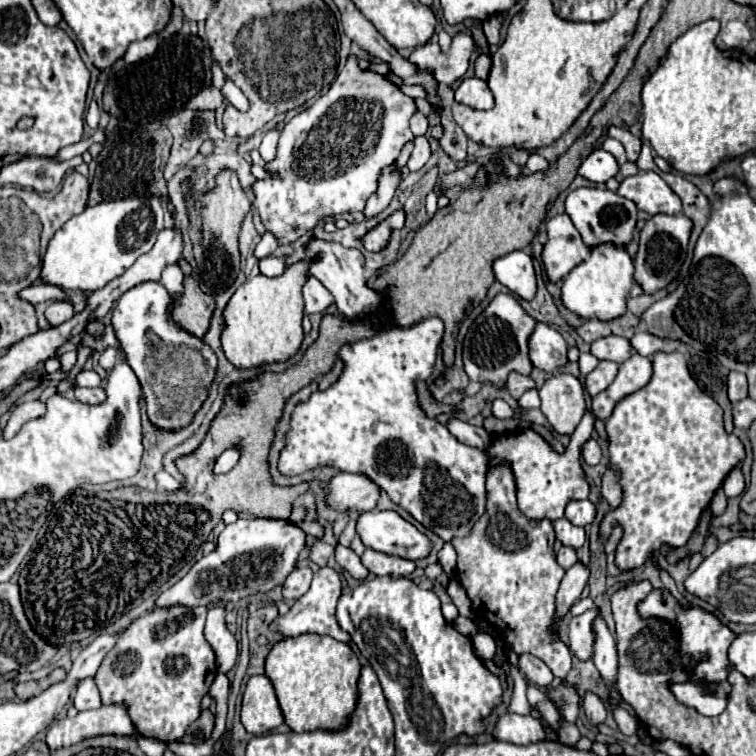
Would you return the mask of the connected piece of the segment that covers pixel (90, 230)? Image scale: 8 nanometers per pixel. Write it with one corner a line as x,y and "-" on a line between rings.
126,196
120,200
86,206
82,214
72,216
50,240
42,264
42,278
64,290
96,292
110,280
124,274
138,256
146,254
162,228
164,208
158,196
150,196
150,202
142,196

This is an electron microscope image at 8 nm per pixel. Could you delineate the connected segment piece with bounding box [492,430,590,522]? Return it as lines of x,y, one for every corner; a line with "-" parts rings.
524,430
518,434
504,434
492,442
496,448
496,456
504,456
512,464
512,472
516,476
518,486
518,508
530,520
558,520
564,518
564,508
570,500
588,498
588,482
584,480
584,472
580,466
580,448
570,446
570,452
558,454
550,448
550,444
536,434
534,430

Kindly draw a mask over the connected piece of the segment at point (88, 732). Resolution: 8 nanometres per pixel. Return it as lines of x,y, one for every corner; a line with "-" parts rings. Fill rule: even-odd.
102,704
98,710
86,710
78,712
74,718
56,720
48,730
46,744
52,750
58,750
74,746
86,738
108,734
140,738
124,704

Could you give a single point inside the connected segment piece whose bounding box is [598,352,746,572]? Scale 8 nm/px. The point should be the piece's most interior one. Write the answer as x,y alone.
667,443

